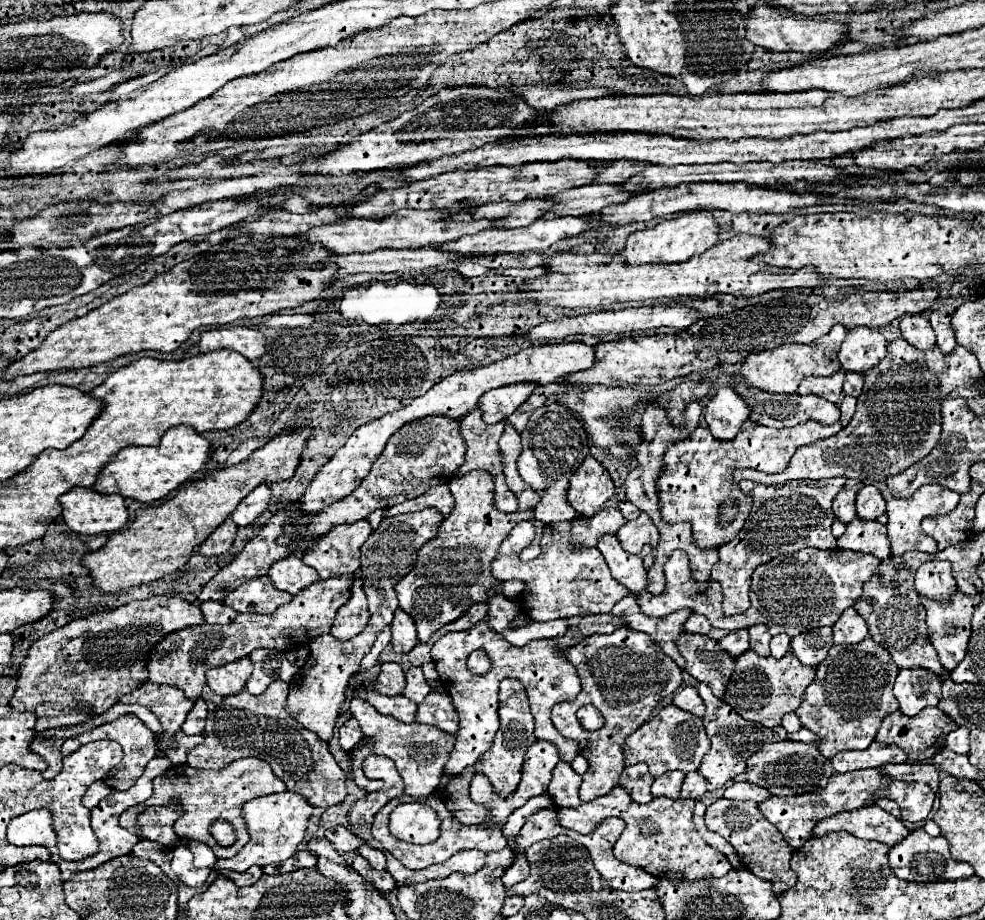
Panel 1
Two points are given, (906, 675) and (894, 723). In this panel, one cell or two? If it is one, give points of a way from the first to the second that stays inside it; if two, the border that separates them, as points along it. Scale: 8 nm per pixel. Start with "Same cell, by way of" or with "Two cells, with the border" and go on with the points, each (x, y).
Two cells, with the border (899, 710), (902, 713), (904, 713), (905, 716), (915, 717), (916, 715), (919, 715), (921, 712), (923, 712), (925, 708), (932, 708), (938, 706)

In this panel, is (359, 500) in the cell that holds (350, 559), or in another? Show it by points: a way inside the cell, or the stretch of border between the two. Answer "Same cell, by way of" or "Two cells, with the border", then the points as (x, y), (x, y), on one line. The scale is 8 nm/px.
Two cells, with the border (299, 554), (306, 551), (308, 545), (316, 537), (325, 535), (332, 527), (341, 524), (352, 524), (356, 521), (367, 519)

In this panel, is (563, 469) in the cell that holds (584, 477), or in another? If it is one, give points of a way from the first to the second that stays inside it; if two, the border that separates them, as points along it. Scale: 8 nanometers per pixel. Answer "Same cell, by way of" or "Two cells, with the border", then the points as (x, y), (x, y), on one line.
Two cells, with the border (579, 514), (568, 503), (569, 482), (576, 469), (580, 467), (582, 461), (590, 454)

